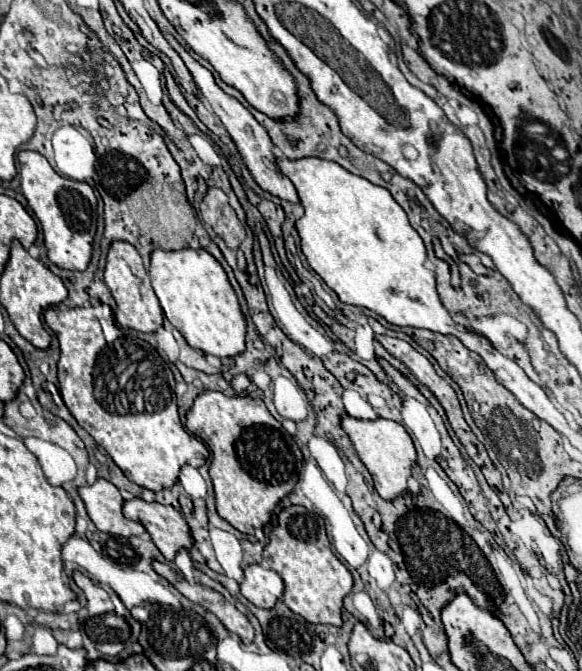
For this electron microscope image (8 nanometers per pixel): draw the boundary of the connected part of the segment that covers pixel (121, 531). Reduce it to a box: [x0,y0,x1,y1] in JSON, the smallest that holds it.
[79,479,145,537]

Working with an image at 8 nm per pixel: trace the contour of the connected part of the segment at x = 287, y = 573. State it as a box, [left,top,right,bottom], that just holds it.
[263,507,353,625]

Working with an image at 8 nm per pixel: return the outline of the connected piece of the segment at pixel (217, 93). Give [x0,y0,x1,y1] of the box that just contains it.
[165,35,299,203]

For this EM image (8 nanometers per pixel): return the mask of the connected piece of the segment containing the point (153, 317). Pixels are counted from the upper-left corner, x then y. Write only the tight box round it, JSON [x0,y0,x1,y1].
[104,241,163,333]

